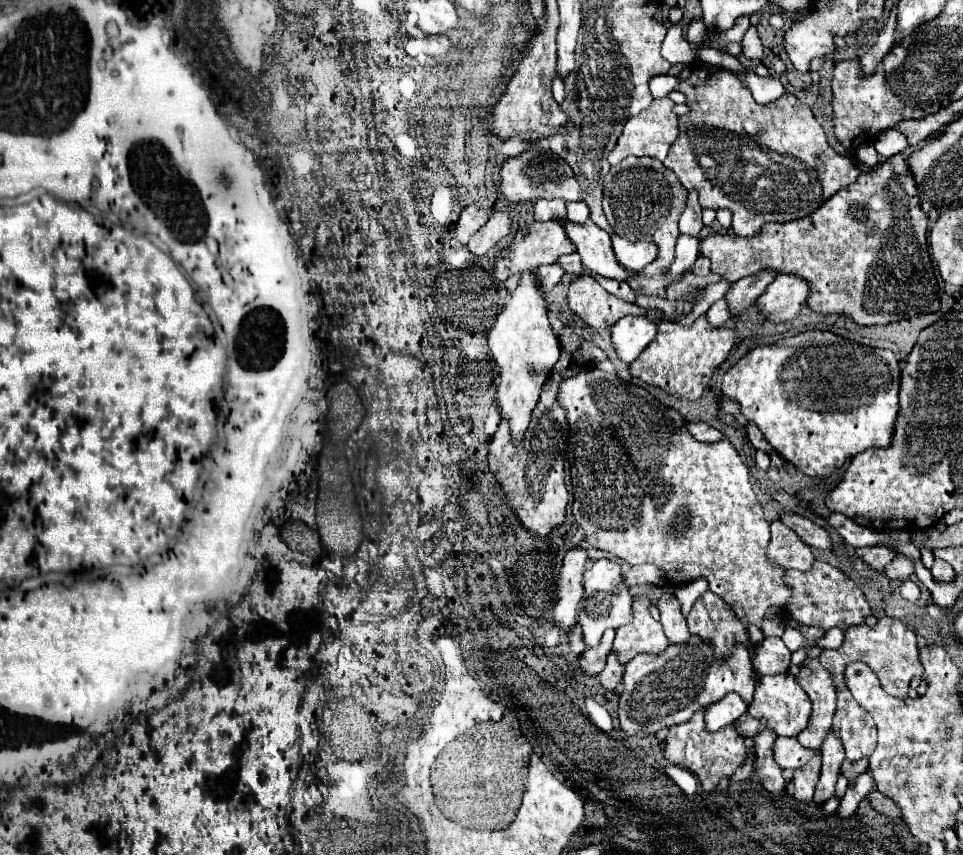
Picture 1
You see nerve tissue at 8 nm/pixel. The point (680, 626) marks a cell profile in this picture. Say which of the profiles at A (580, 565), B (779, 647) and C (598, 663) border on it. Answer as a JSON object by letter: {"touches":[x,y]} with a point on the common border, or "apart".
{"A":"apart","B":"apart","C":"apart"}

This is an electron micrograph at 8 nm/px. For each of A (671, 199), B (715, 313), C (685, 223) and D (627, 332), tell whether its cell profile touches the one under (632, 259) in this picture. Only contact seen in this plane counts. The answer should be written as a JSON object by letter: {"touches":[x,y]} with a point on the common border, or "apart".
{"A":{"touches":[640,240]},"B":"apart","C":"apart","D":"apart"}

